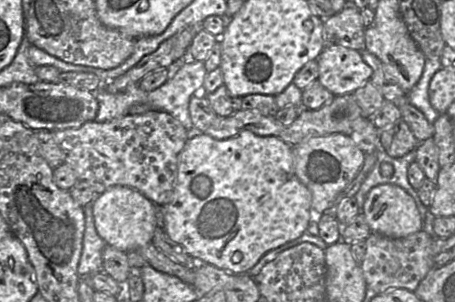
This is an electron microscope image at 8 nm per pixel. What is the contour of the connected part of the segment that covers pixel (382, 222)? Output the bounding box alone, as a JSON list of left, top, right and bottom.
[361,184,423,238]

